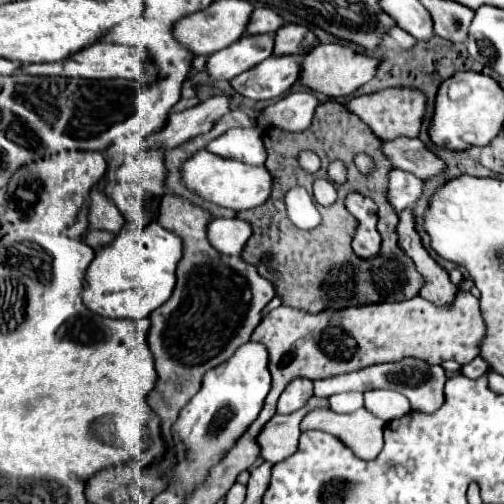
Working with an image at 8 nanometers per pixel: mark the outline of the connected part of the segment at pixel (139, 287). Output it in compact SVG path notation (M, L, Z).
M158 222L148 224L142 230L120 232L108 246L94 250L94 260L90 262L84 274L86 276L86 286L82 290L84 306L106 318L130 318L130 320L148 318L152 310L156 310L170 298L176 282L174 270L180 258L182 258L182 240L176 234L158 226Z

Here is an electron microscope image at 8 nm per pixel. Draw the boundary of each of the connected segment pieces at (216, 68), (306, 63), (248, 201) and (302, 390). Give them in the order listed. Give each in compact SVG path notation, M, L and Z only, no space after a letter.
M244 34L234 44L208 56L206 72L216 80L232 80L272 56L272 36Z
M319 43L302 56L300 76L296 82L326 98L346 98L362 84L366 84L374 76L374 72L376 72L376 60L366 54L360 54L350 44Z
M200 150L192 158L188 158L182 164L180 172L182 172L182 184L192 194L200 196L206 202L232 208L236 212L260 206L262 202L266 202L266 198L270 196L270 188L272 188L272 178L264 166L246 166L242 162L218 158L206 150Z
M306 378L292 380L278 398L278 414L290 414L300 410L312 398L312 382Z

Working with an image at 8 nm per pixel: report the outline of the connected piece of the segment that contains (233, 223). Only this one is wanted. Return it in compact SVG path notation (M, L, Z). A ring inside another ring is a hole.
M216 218L208 224L208 242L220 254L228 254L228 256L238 256L250 234L252 230L248 222L242 222L238 218L230 218L230 220Z

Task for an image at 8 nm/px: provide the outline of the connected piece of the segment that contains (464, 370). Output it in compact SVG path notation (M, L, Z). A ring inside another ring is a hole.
M476 356L472 362L468 362L460 368L460 374L464 374L466 378L480 378L480 374L484 374L486 370L488 370L486 362L480 356Z

